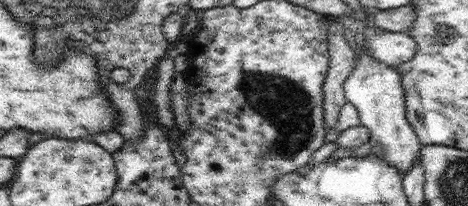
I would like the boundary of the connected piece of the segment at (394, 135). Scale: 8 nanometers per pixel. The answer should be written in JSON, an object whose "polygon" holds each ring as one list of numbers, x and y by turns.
{"polygon":[[359,36,355,52,357,52,359,60,353,68,353,74,343,82,345,100,357,108,361,126,369,128,371,154,397,166,397,170,401,174,405,174,417,160,423,146,419,144,419,138,413,132,413,128,405,116,405,92,403,92,403,84,401,84,401,76,393,66,383,64,381,60,375,60,371,56,369,48,365,46,365,36]]}

